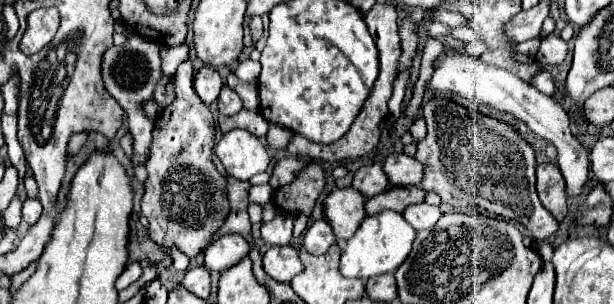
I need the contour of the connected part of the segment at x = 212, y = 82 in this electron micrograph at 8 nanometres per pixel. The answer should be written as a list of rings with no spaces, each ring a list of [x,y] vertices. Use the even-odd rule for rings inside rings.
[[[202,66],[194,76],[194,88],[196,88],[196,94],[202,98],[202,102],[210,106],[220,94],[222,78],[212,66]]]

